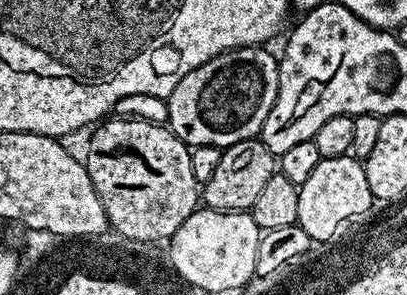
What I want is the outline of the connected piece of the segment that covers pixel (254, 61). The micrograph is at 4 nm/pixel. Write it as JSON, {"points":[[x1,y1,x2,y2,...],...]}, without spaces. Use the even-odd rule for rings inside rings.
{"points":[[256,45,226,51,223,55,205,61,205,65,185,73,177,89,173,89,173,93,166,96,169,109,166,126,192,149,201,146,222,149,237,145,237,141,256,138,262,132,265,117,269,117,269,109,273,109,273,101,277,101,279,92,279,59,271,56,267,49,266,46]]}

